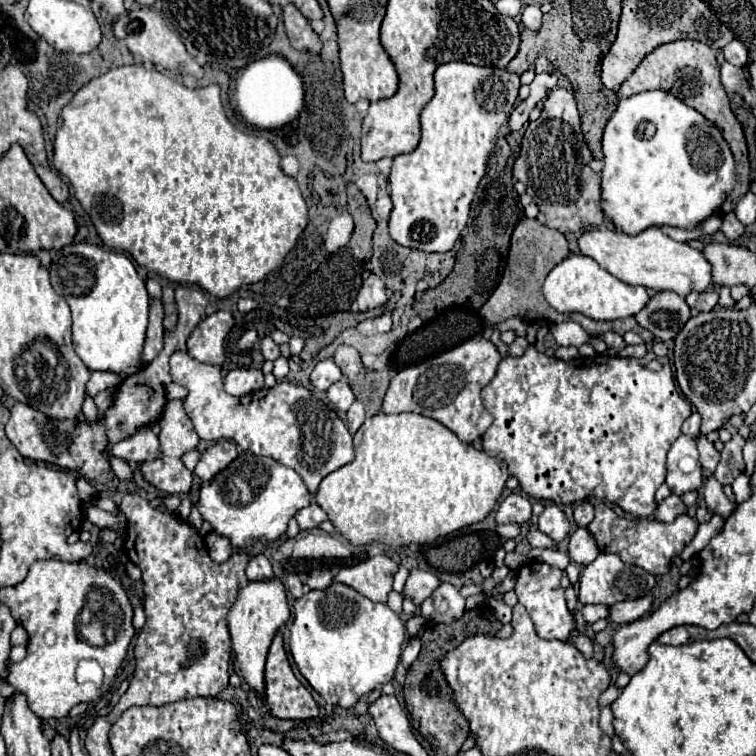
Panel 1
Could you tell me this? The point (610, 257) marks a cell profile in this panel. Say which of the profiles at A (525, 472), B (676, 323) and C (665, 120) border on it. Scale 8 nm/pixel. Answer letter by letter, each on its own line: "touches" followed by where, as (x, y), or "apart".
A: apart
B: touches (670, 290)
C: touches (634, 234)

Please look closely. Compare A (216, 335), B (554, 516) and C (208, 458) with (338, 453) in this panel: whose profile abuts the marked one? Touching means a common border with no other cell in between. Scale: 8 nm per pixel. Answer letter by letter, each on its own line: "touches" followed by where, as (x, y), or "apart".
A: touches (200, 360)
B: apart
C: touches (229, 440)

